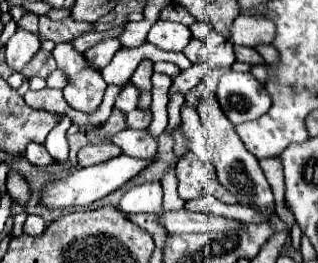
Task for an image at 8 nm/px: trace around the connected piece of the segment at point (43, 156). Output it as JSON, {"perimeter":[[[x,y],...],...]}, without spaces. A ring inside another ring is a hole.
{"perimeter":[[[29,143],[29,145],[27,145],[27,149],[25,149],[25,157],[27,157],[27,161],[29,161],[29,163],[39,165],[39,167],[53,163],[51,155],[49,155],[49,153],[45,151],[45,147],[43,147],[43,145],[39,145],[39,143]]]}

